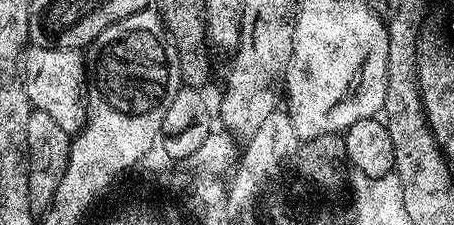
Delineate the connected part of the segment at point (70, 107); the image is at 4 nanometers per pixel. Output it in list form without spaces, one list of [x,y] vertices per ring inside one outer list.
[[[28,46],[21,55],[21,78],[34,110],[49,113],[49,117],[53,117],[53,121],[57,121],[57,125],[68,133],[78,132],[85,122],[85,107],[81,102],[81,55],[78,50]]]

